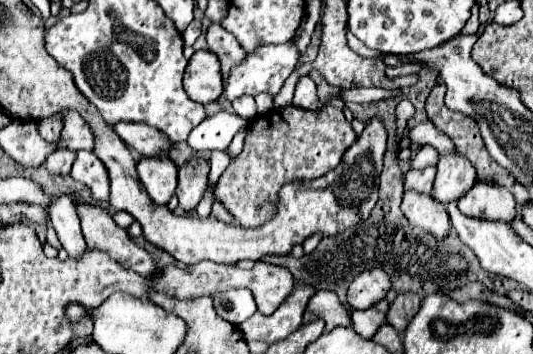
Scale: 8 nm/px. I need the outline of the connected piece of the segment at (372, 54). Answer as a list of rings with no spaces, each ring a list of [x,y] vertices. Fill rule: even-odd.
[[[346,25],[346,38],[349,47],[362,57],[380,59],[383,57],[383,55],[387,55],[385,53],[381,53],[380,51],[369,49],[366,45],[363,44],[363,42],[359,41],[359,39],[357,39],[350,32],[348,25]]]

